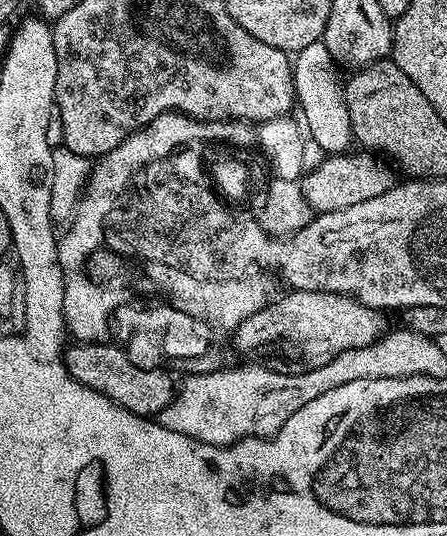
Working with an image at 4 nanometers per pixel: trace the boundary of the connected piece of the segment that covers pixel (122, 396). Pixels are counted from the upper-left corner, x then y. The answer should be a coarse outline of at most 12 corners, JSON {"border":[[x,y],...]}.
{"border":[[108,342],[66,346],[75,381],[142,417],[175,394],[161,369]]}

